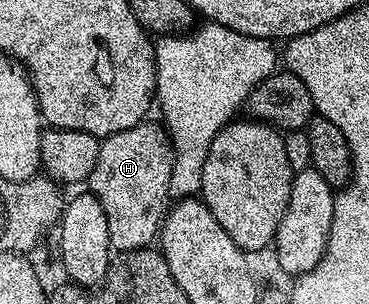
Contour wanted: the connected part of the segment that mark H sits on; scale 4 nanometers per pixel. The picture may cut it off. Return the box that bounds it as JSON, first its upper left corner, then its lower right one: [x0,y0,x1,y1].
[86,122,173,254]

